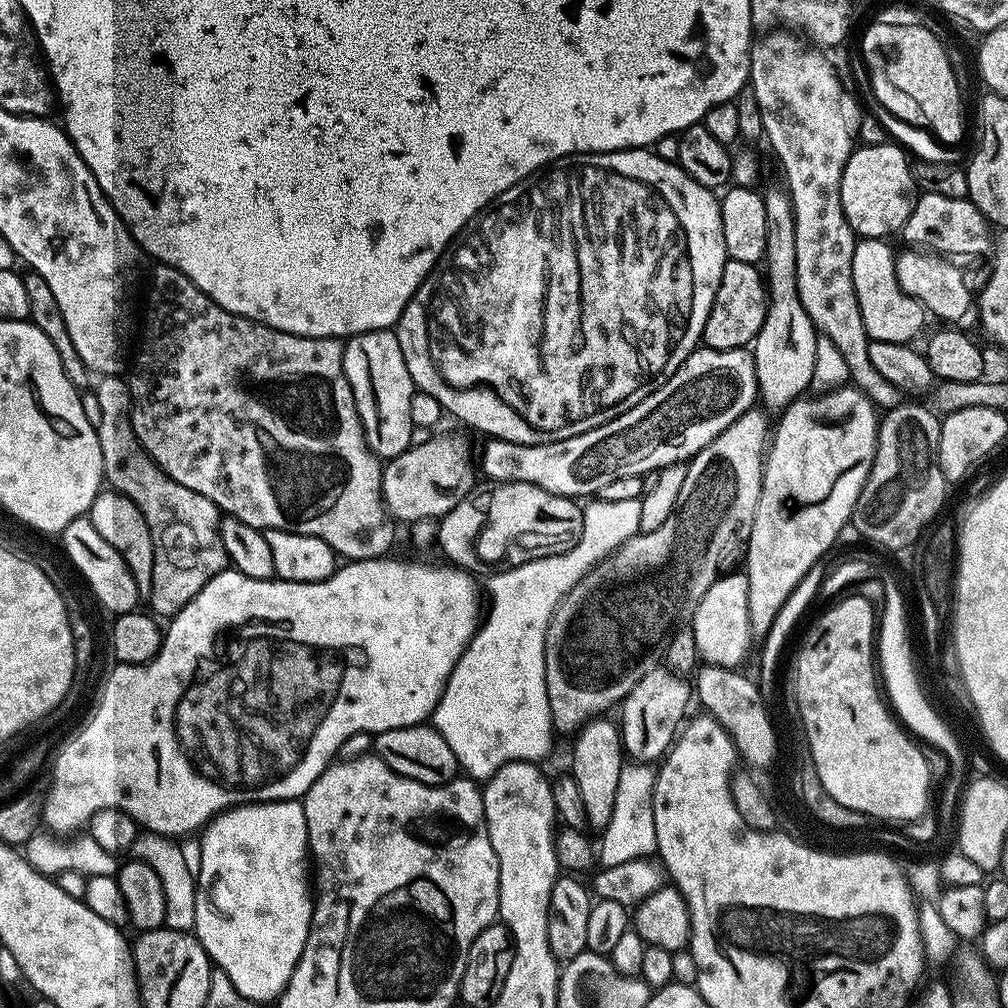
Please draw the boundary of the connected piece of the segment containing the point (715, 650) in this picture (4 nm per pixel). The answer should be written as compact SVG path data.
M743 571L730 572L721 574L714 586L706 590L702 602L698 602L698 610L692 616L690 627L694 630L694 642L700 655L707 663L739 669L740 663L748 656L748 647L754 643L752 611L748 601L747 575Z

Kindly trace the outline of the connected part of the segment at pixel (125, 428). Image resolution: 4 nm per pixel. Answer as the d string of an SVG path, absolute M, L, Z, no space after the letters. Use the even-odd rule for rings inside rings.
M117 374L100 376L97 381L94 391L102 419L96 433L98 446L102 446L104 479L142 510L142 518L146 518L146 526L150 526L150 538L154 538L154 578L148 600L157 617L171 618L214 578L214 574L229 567L220 537L222 513L210 498L182 486L182 482L174 482L174 478L167 476L149 458L132 429L132 399L127 379Z

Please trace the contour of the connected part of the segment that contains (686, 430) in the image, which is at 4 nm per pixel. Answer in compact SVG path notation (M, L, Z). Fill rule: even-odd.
M700 346L658 390L626 410L626 414L589 432L574 434L574 438L549 444L485 439L478 468L489 476L489 481L498 484L530 482L550 490L550 494L592 498L615 479L643 477L648 471L660 471L697 456L757 400L754 358L747 347L714 350Z

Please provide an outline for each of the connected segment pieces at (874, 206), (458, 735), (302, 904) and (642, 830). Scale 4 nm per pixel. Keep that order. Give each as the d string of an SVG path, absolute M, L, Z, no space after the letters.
M896 142L882 146L866 144L853 151L842 174L842 210L857 237L879 240L903 229L918 195L918 180L912 177L907 159L905 149Z
M592 498L583 505L584 521L582 522L582 534L578 538L578 542L570 550L566 550L562 554L554 554L553 556L543 556L542 558L534 558L522 568L511 568L505 572L494 572L487 577L488 580L488 600L492 605L487 605L486 615L483 617L482 623L477 627L476 633L472 636L472 641L466 646L466 650L462 654L462 658L458 658L458 662L454 666L454 670L450 674L450 678L444 687L444 693L440 695L440 701L436 704L436 709L432 711L430 717L431 723L438 730L438 734L442 734L442 738L446 738L446 743L450 746L450 750L454 750L456 755L456 763L461 769L464 768L469 777L477 782L487 782L494 773L502 766L506 766L515 760L522 760L527 764L544 762L548 756L548 751L552 748L552 736L554 737L554 729L552 727L552 715L550 714L550 706L548 705L548 695L546 694L546 662L544 661L544 643L546 642L546 634L548 627L552 621L552 615L557 606L562 602L562 598L570 590L574 590L574 586L578 586L578 582L582 582L582 578L599 560L606 559L611 552L618 550L631 536L640 532L639 523L642 519L642 502L640 499L623 499L622 501L604 501L599 498Z
M275 800L265 804L241 804L238 808L230 808L227 812L221 812L220 815L213 817L203 829L200 838L200 868L198 864L195 869L196 901L194 902L194 914L196 915L196 926L194 935L206 950L208 959L212 961L215 967L224 971L226 978L230 978L230 982L234 982L234 990L238 990L238 994L242 994L242 998L253 1000L262 1006L267 1005L267 1000L279 1001L290 982L290 974L294 974L294 966L306 946L306 938L312 925L314 888L310 883L310 853L308 851L304 805L300 800Z
M625 763L618 774L618 791L614 798L614 814L602 829L604 836L598 840L598 860L603 867L621 865L634 859L651 857L656 852L654 834L654 786L657 769L652 764Z

